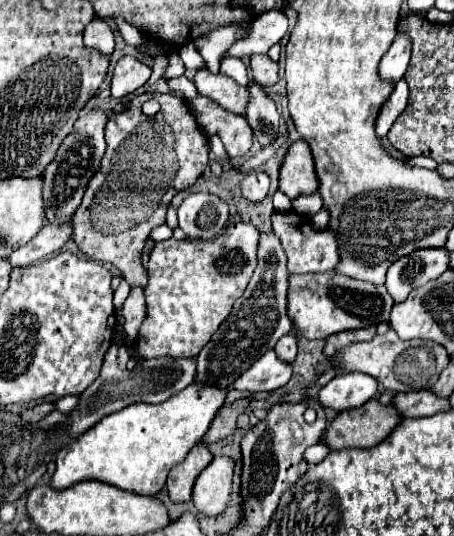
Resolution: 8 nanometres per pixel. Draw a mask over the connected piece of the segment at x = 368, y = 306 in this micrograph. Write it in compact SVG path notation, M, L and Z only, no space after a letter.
M314 273L314 275L290 275L288 311L300 335L306 339L326 339L340 331L366 329L380 323L390 323L390 311L394 299L384 285L370 285L356 279L344 279L344 275Z

